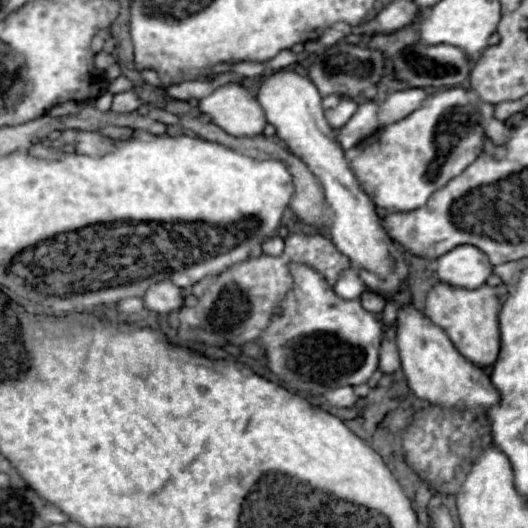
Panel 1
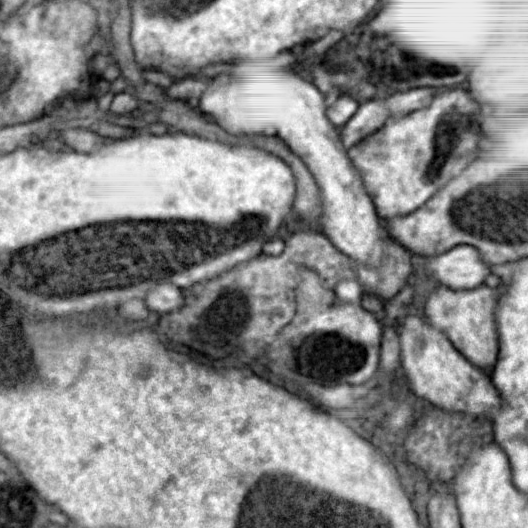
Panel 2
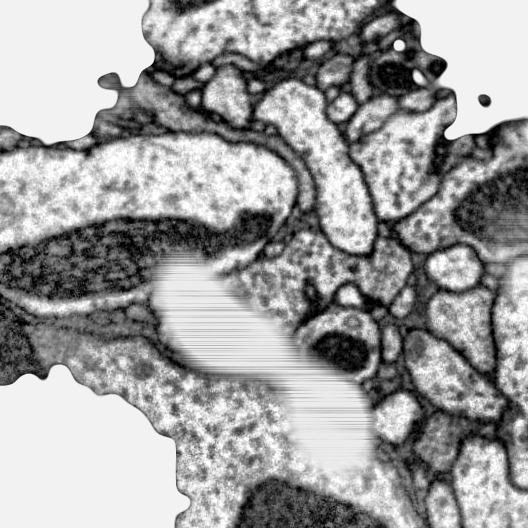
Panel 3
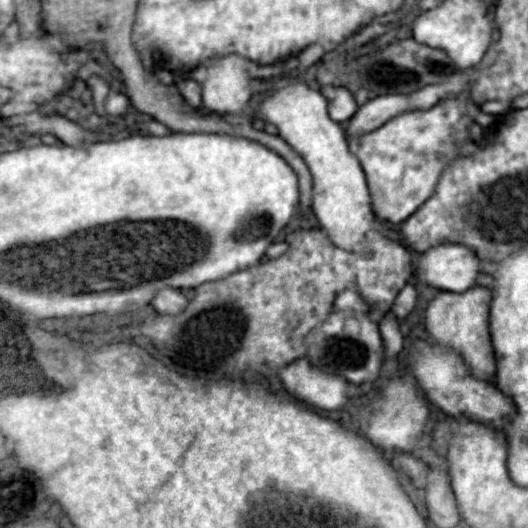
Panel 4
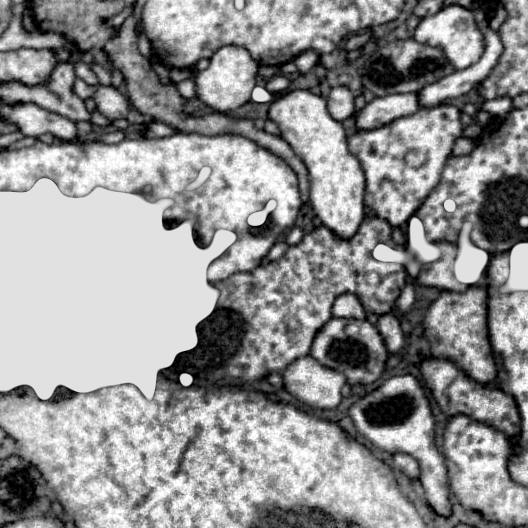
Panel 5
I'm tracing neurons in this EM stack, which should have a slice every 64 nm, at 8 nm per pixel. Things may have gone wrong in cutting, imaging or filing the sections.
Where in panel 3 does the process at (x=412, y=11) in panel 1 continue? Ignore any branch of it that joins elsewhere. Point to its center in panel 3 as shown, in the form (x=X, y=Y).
(x=376, y=30)

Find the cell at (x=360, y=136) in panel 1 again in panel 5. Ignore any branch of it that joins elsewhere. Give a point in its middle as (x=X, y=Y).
(x=380, y=112)

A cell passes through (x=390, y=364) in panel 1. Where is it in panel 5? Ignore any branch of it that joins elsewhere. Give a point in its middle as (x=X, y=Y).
(x=389, y=326)

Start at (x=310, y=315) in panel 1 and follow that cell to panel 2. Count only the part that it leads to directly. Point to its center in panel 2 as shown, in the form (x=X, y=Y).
(x=329, y=343)

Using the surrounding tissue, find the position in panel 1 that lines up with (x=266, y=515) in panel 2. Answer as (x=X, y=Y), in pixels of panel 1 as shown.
(x=266, y=515)

